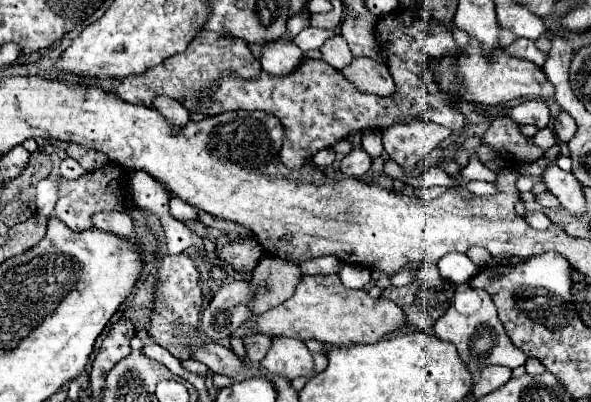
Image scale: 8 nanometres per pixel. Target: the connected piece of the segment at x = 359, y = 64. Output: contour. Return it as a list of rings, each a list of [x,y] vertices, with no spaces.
[[[354,57],[352,65],[342,69],[342,73],[364,93],[374,93],[380,97],[390,97],[396,93],[396,83],[388,67],[370,61],[368,57]]]

